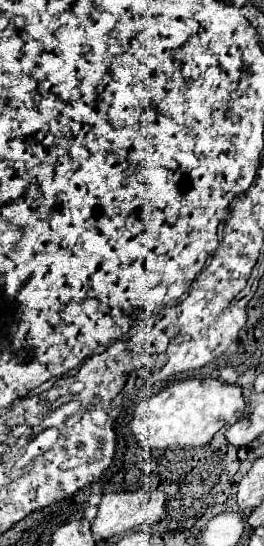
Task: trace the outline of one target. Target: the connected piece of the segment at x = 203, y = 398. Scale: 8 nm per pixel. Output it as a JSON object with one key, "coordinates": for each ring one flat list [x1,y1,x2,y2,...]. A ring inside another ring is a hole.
{"coordinates":[[185,379,179,381,167,389,163,389,161,393,149,397,147,401,139,403,139,407,135,409,135,417,131,421,133,433,139,439,139,443,145,449,167,449,167,447,199,447,199,445,207,445,213,435,225,427,225,425,233,425,241,419,245,409,245,399,243,399,243,389,241,385,231,385,219,379]]}

